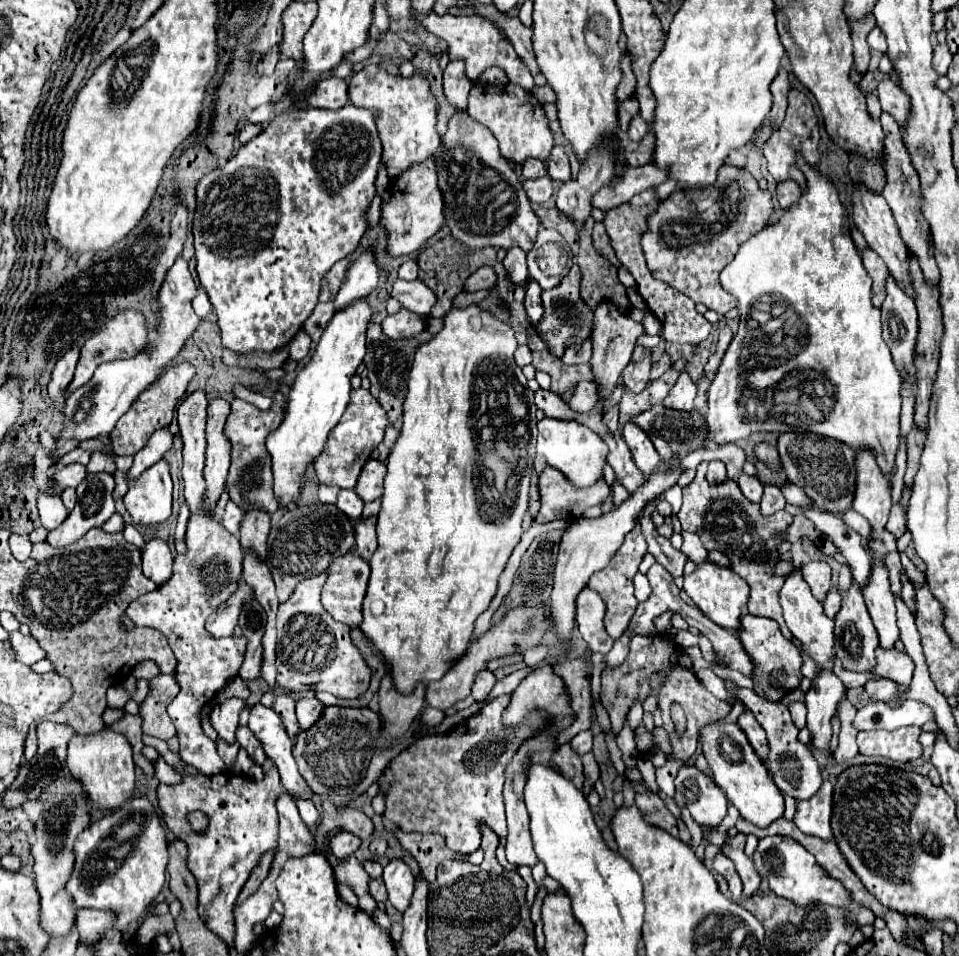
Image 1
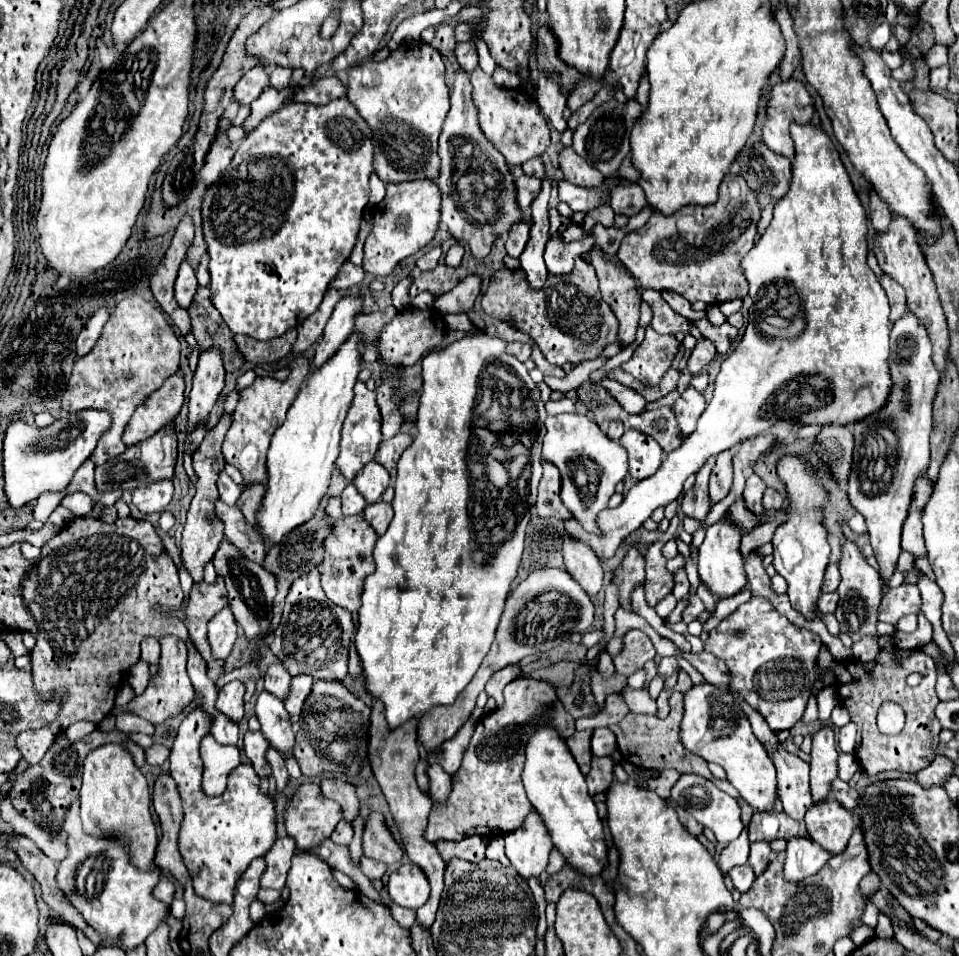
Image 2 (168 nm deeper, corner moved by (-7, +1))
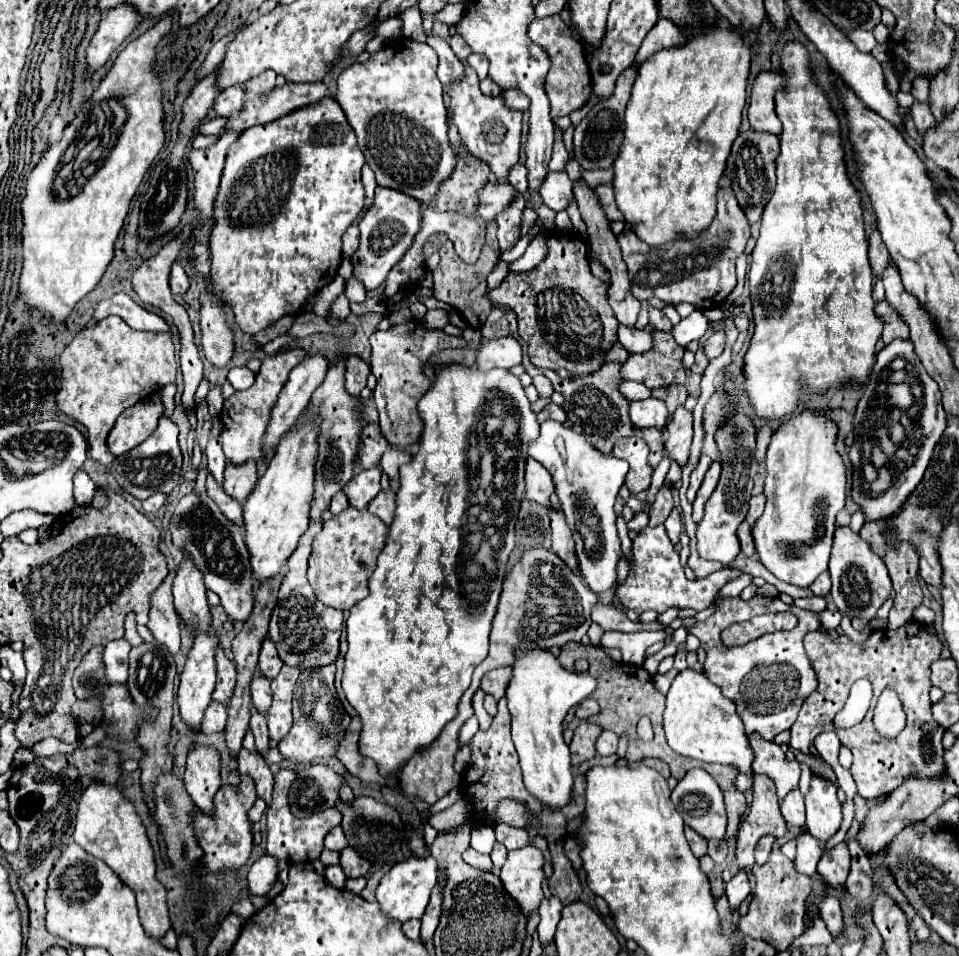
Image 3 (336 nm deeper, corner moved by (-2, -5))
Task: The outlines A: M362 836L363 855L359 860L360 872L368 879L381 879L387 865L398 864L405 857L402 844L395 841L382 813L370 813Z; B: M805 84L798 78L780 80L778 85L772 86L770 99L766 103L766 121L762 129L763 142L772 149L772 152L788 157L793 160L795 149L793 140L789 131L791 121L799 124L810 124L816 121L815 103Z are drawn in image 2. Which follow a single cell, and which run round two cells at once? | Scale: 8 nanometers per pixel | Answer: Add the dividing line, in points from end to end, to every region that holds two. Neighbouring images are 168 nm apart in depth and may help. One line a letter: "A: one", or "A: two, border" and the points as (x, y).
A: two, border (363, 855), (375, 860), (387, 864)
B: one

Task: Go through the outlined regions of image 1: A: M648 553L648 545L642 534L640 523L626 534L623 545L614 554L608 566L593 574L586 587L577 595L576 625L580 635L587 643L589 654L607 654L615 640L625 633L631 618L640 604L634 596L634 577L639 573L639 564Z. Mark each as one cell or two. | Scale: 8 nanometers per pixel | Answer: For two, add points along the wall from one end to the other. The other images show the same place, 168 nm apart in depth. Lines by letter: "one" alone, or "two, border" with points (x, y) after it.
A: two, border (587, 587), (592, 589), (601, 598), (605, 606), (604, 629), (610, 637), (615, 639)

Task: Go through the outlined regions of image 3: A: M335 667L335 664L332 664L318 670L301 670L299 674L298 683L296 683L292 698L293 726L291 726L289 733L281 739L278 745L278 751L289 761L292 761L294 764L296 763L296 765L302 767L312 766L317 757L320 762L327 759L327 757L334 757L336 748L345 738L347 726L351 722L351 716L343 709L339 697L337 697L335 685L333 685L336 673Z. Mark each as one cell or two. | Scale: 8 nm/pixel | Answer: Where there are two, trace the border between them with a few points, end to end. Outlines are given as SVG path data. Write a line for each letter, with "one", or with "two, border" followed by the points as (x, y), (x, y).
A: one

